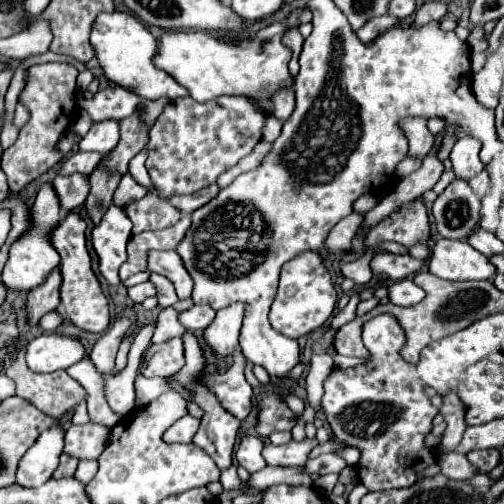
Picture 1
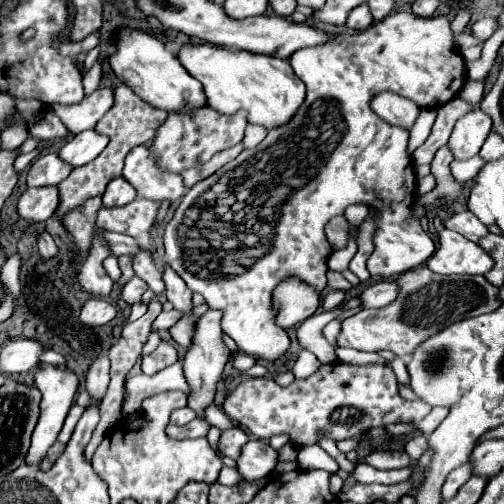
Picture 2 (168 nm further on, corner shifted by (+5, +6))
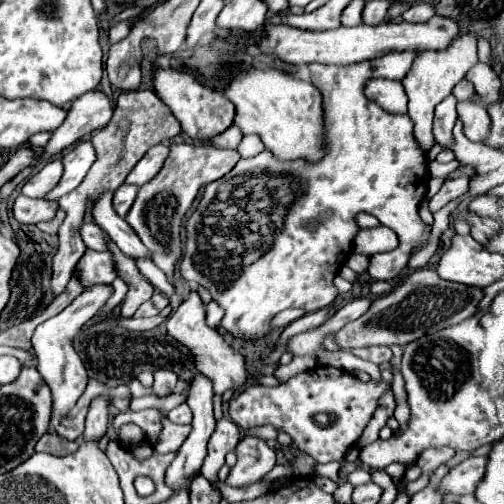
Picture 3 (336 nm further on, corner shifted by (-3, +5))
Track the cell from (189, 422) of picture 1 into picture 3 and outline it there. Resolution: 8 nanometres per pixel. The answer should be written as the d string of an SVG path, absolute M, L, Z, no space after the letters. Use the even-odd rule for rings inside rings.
M182 403L182 405L174 407L172 411L168 411L168 419L172 423L190 423L192 421L192 411L186 403Z

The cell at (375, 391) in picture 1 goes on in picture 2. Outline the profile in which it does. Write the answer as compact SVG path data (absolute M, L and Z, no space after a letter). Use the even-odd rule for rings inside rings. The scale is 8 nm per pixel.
M380 362L364 366L324 364L310 378L294 380L286 388L278 386L272 378L246 378L226 398L222 408L256 438L268 440L284 432L298 446L314 444L318 430L324 430L332 440L346 440L376 426L422 420L432 410L432 406L422 400L404 400L398 394L392 366ZM380 408L384 408L382 422L378 420Z

